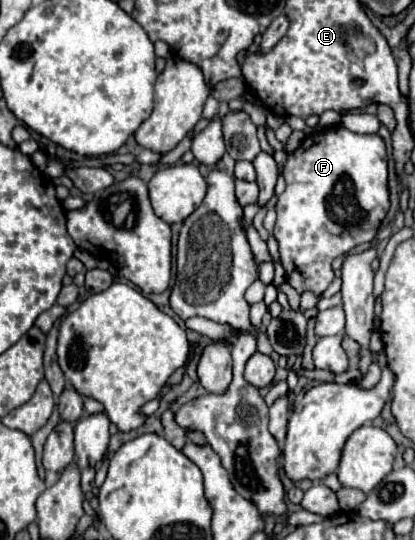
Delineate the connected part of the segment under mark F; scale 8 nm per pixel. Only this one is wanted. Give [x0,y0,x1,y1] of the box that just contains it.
[273,127,389,295]

